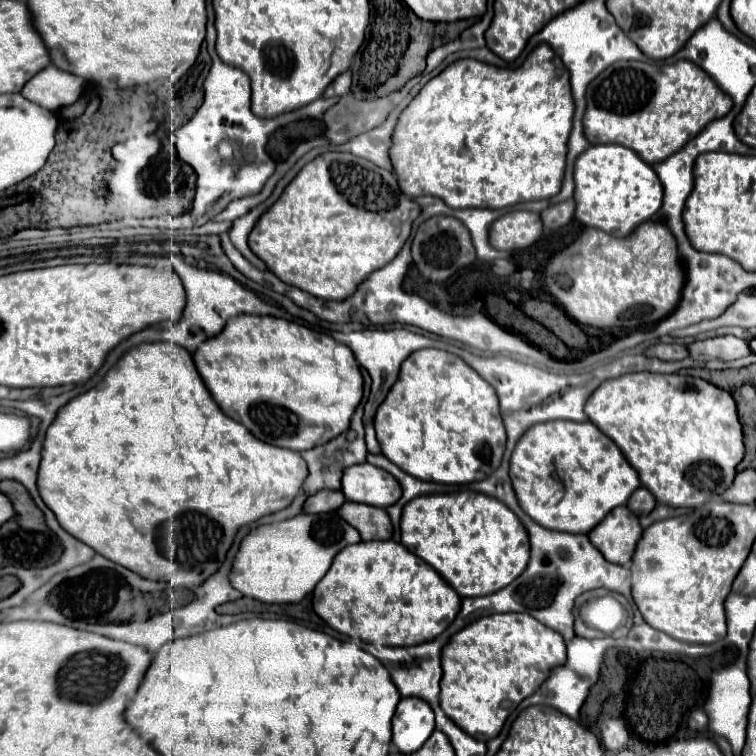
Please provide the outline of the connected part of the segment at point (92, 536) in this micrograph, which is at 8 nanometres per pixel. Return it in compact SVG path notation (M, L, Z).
M143 343L139 347L133 347L129 353L123 355L123 359L119 359L119 363L105 375L105 379L95 389L71 399L57 413L53 425L47 429L41 455L43 459L37 481L39 493L47 507L57 515L63 529L67 529L73 537L95 549L99 555L141 575L143 579L167 581L173 587L185 589L197 589L207 577L217 573L227 557L227 551L233 545L237 531L247 523L255 523L265 515L289 507L293 499L303 493L303 481L307 479L307 463L303 461L301 453L267 445L255 435L251 435L247 427L227 417L207 391L201 375L197 373L191 353L171 343Z

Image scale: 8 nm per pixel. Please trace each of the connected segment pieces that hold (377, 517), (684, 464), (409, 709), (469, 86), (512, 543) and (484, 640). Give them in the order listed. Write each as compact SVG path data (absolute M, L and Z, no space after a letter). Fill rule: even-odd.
M351 503L343 505L339 509L339 515L353 525L363 541L373 541L373 539L391 539L393 537L393 525L385 509L373 507L373 505L363 505L363 503Z
M629 373L619 379L609 379L589 397L585 413L591 423L619 445L623 455L637 469L643 487L647 487L663 505L699 507L713 495L723 495L727 487L731 487L737 465L745 457L743 431L733 395L699 377Z
M403 697L393 717L393 743L397 751L411 755L435 731L435 713L419 697Z
M547 43L535 47L517 69L459 59L427 81L399 117L389 151L399 187L409 197L435 195L455 209L503 209L515 203L551 199L561 191L573 113L569 71Z
M483 493L421 495L409 501L401 517L401 543L427 561L461 595L481 597L507 587L529 561L529 537L519 517Z
M503 613L481 617L479 621L473 621L471 625L455 633L443 647L441 709L471 737L477 737L479 741L489 741L501 733L511 711L515 711L515 707L525 697L533 695L543 685L543 681L549 677L549 671L567 661L565 657L567 647L563 637L527 613Z

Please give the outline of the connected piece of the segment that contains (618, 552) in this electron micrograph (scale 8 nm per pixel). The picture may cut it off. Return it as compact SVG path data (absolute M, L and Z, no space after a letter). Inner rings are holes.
M625 505L613 509L601 523L589 533L591 543L603 553L603 557L617 565L631 563L635 547L643 535L639 517Z

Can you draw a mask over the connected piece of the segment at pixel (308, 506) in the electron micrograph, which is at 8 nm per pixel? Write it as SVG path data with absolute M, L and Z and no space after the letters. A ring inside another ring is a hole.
M323 489L317 495L311 495L305 503L305 513L331 513L337 511L345 503L345 495L341 491Z

